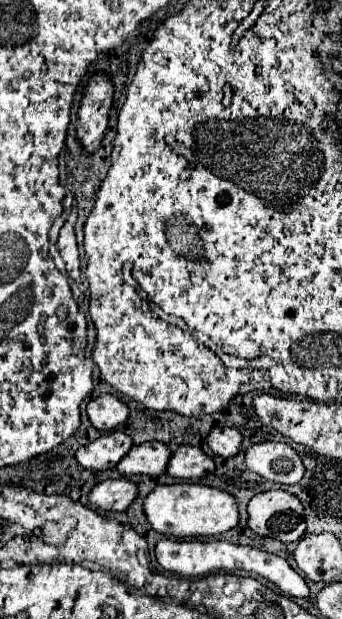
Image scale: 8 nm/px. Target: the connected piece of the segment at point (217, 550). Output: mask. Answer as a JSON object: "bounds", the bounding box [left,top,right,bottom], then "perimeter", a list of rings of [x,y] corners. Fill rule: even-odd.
{"bounds":[155,538,309,598],"perimeter":[[[163,538],[155,546],[155,558],[159,566],[167,572],[179,574],[183,578],[199,578],[207,576],[213,572],[235,572],[235,570],[245,570],[259,574],[261,578],[273,582],[281,592],[289,594],[291,598],[307,598],[309,588],[307,582],[287,564],[285,558],[275,556],[265,550],[257,550],[251,546],[241,546],[225,540],[213,540],[213,542],[197,542],[197,540],[173,540],[173,538]]]}

